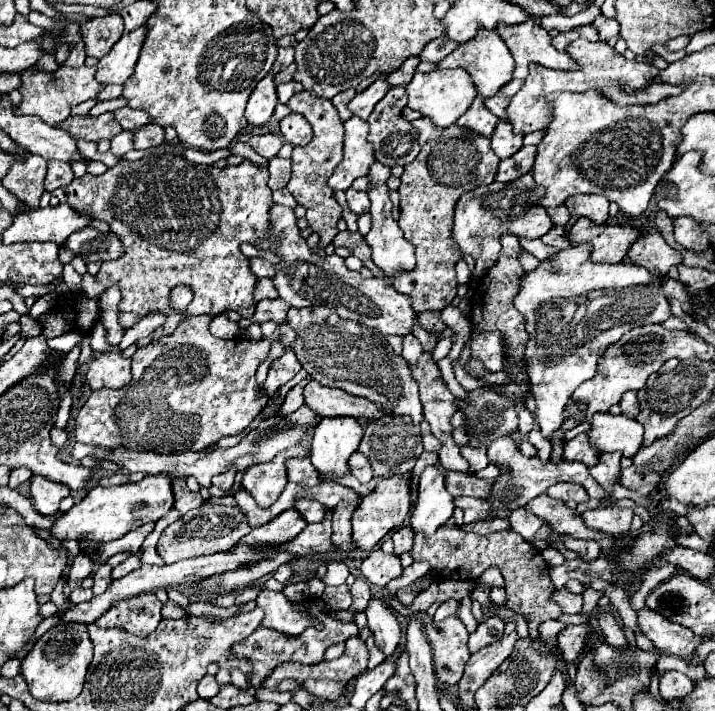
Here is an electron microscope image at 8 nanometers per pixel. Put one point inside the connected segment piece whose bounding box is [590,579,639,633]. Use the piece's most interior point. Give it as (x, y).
(619, 599)

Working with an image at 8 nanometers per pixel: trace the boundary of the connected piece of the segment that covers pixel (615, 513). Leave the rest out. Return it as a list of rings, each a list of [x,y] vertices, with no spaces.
[[[599,508],[599,510],[589,510],[585,514],[581,514],[585,524],[589,528],[595,528],[599,532],[607,532],[607,534],[627,534],[631,520],[633,520],[633,510],[631,508]]]

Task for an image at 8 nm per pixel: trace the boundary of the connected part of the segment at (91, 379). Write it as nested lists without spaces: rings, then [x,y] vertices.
[[[119,352],[95,354],[87,370],[87,382],[93,390],[99,388],[123,388],[131,382],[131,360]]]

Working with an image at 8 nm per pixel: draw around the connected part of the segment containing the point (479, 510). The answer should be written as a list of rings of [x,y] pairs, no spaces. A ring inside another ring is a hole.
[[[457,498],[455,504],[459,508],[463,508],[465,512],[465,524],[473,524],[473,522],[481,522],[491,518],[489,516],[489,504],[485,500],[477,500],[477,498]]]

